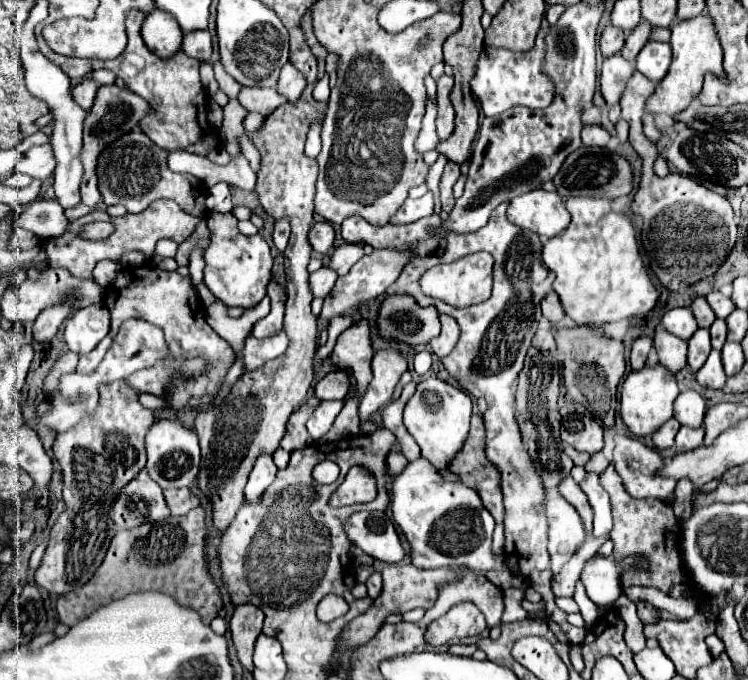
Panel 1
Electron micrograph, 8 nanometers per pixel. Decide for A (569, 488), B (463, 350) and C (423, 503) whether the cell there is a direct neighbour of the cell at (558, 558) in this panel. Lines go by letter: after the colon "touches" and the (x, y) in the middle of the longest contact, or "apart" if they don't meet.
A: touches (575, 511)
B: touches (547, 531)
C: apart

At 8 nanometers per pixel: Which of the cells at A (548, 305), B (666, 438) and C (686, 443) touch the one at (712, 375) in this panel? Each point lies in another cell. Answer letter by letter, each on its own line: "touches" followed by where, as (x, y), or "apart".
A: apart
B: apart
C: apart

